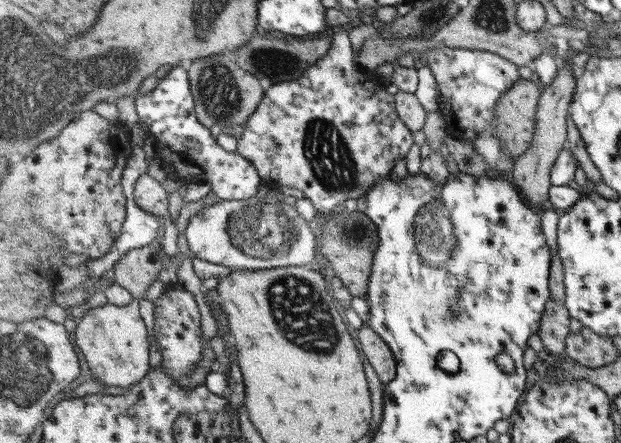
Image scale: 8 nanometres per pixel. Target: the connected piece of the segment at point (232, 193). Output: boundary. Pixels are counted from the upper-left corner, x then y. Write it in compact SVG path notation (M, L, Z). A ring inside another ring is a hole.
M173 67L164 79L158 81L152 92L136 95L136 108L140 120L148 125L158 140L156 152L168 173L172 169L178 178L210 184L219 200L249 200L261 191L264 180L256 165L238 151L224 149L210 134L210 127L200 122L189 70Z

